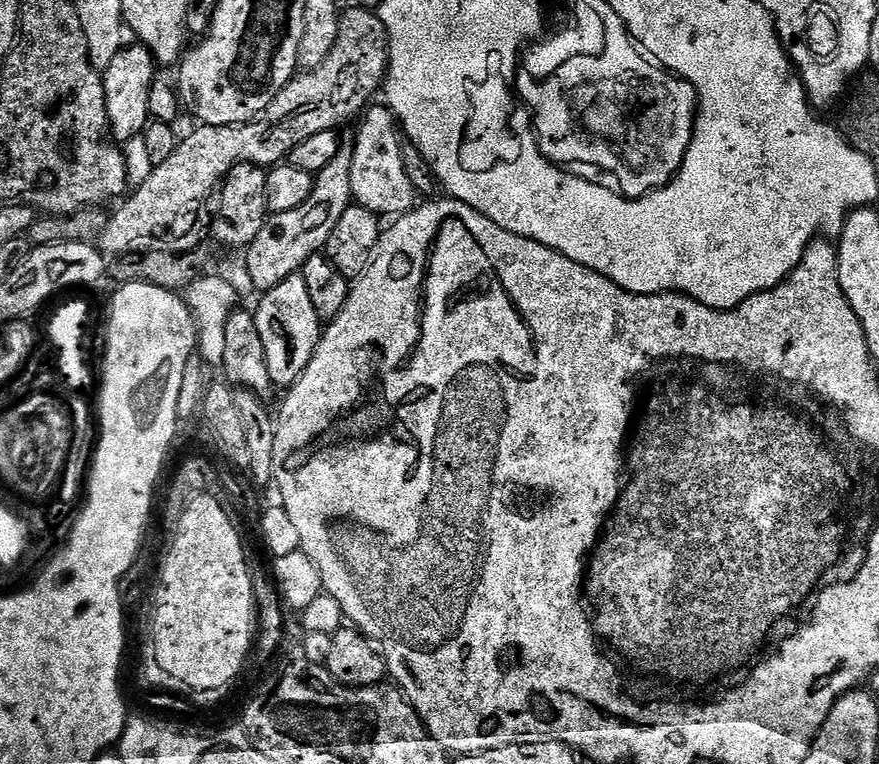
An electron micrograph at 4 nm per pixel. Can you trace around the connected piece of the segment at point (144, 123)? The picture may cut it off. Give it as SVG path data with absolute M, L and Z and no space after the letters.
M139 42L129 43L121 48L118 54L114 54L110 66L103 69L106 106L108 107L108 127L113 141L125 142L134 139L135 136L141 135L144 129L148 127L150 123L150 115L148 113L150 110L150 92L153 84L158 80L156 71L158 71L158 65L156 59L152 56L152 51Z

